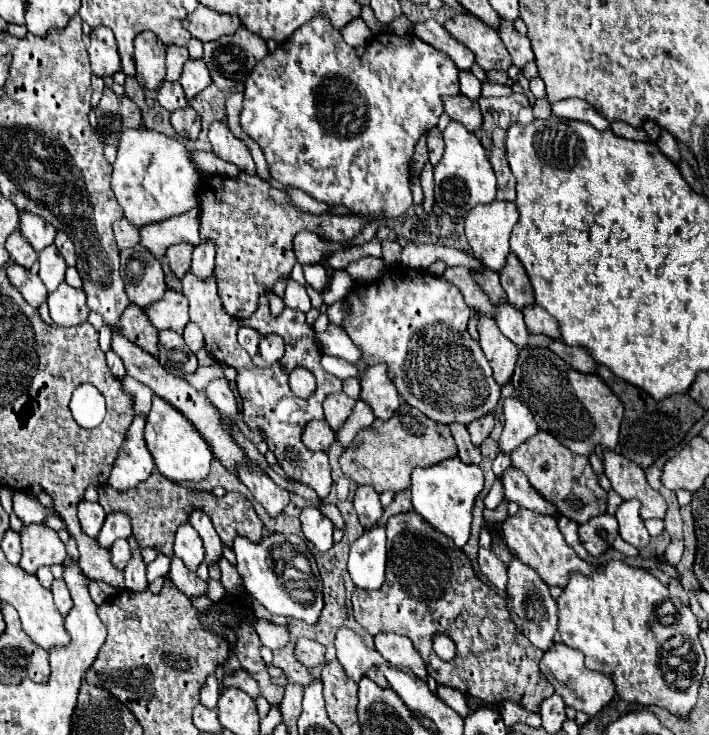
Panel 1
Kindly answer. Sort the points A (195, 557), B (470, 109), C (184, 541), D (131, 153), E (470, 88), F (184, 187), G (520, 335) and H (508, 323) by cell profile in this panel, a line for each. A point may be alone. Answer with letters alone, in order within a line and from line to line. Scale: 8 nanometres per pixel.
A C
B
D F
E
G H

